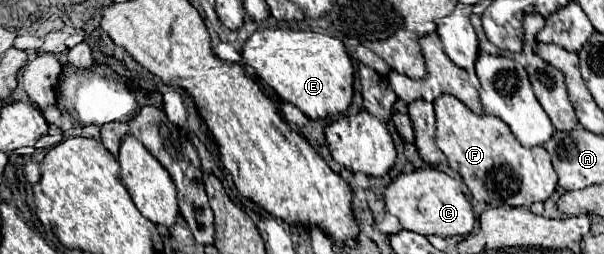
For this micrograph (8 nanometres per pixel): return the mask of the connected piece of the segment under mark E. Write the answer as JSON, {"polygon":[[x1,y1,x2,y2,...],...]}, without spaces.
{"polygon":[[290,28,256,30,242,48,242,64,252,66,282,100,294,104,308,118,330,118,350,106,354,68,344,42,338,38]]}

